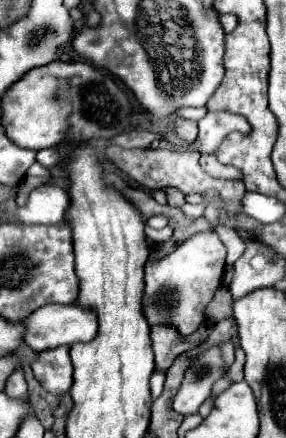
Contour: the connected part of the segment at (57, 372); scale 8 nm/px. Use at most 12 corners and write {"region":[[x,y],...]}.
{"region":[[68,347],[40,351],[34,377],[50,393],[72,385]]}

